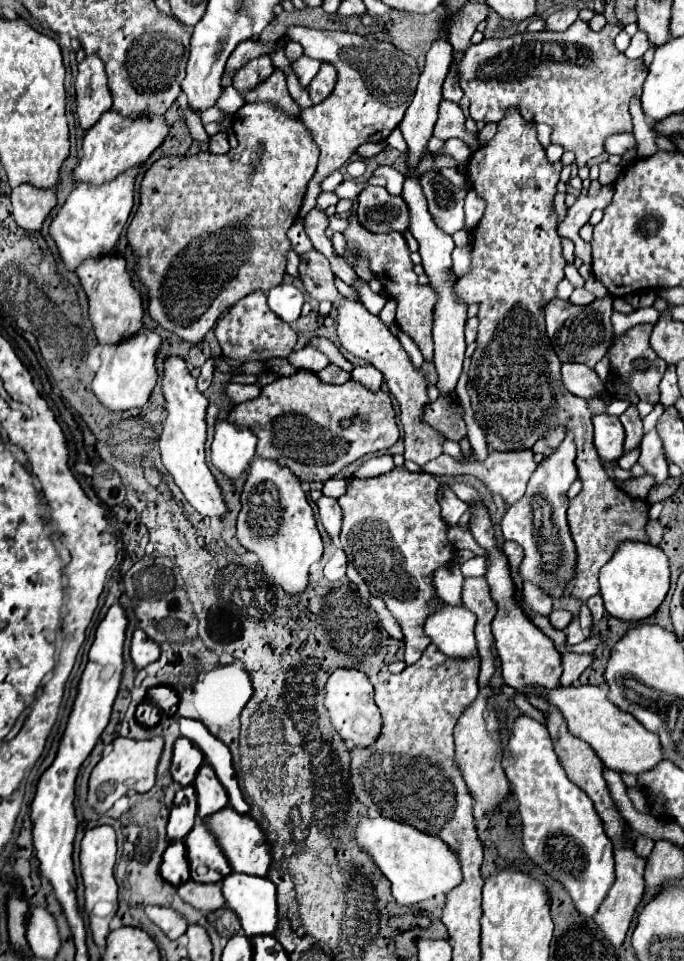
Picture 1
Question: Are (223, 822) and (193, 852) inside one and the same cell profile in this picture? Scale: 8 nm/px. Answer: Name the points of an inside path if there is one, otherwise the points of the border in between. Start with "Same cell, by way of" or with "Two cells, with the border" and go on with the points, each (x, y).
Two cells, with the border (204, 821), (207, 828), (218, 840), (219, 846), (225, 853), (225, 858), (227, 858), (234, 871)

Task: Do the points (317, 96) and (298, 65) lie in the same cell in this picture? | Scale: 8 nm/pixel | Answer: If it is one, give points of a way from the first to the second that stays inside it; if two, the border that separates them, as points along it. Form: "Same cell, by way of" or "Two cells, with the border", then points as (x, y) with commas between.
Two cells, with the border (308, 89), (309, 84), (313, 81), (313, 78), (315, 78), (315, 76), (319, 73), (319, 70), (321, 69), (321, 66), (324, 64), (324, 62)

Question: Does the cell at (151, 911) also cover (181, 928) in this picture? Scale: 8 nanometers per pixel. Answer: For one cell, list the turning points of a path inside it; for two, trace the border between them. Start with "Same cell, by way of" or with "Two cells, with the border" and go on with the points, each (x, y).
Same cell, by way of (166, 916)

